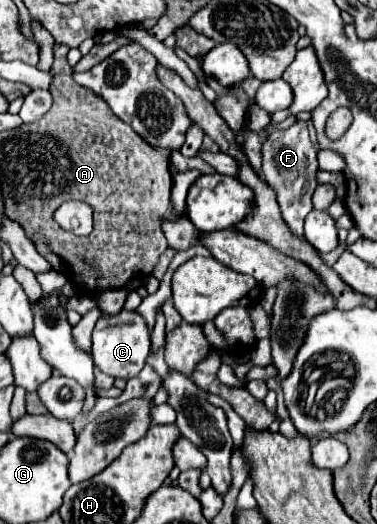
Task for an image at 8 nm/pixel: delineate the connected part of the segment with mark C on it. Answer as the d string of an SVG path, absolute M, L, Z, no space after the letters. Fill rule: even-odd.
M120 310L114 316L102 316L96 322L96 328L92 332L92 358L94 364L110 374L112 378L134 378L140 374L140 370L146 364L146 358L150 354L150 330L148 324L138 312L134 310Z

